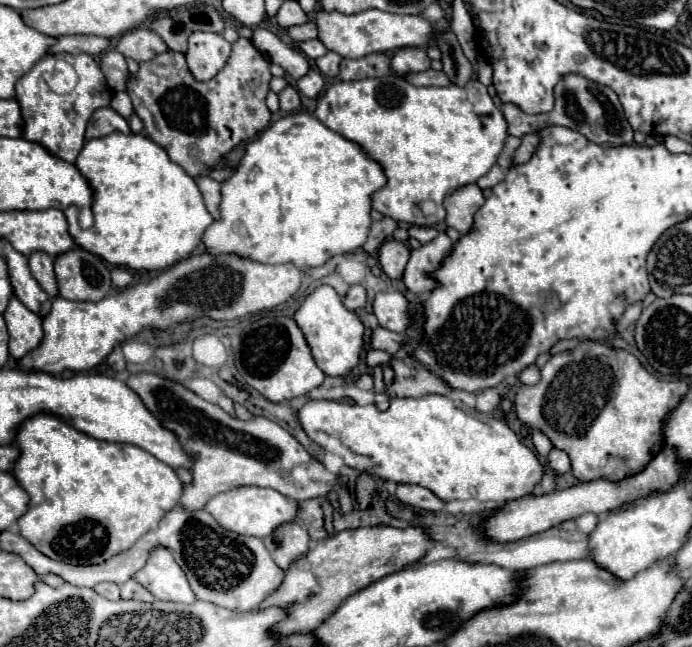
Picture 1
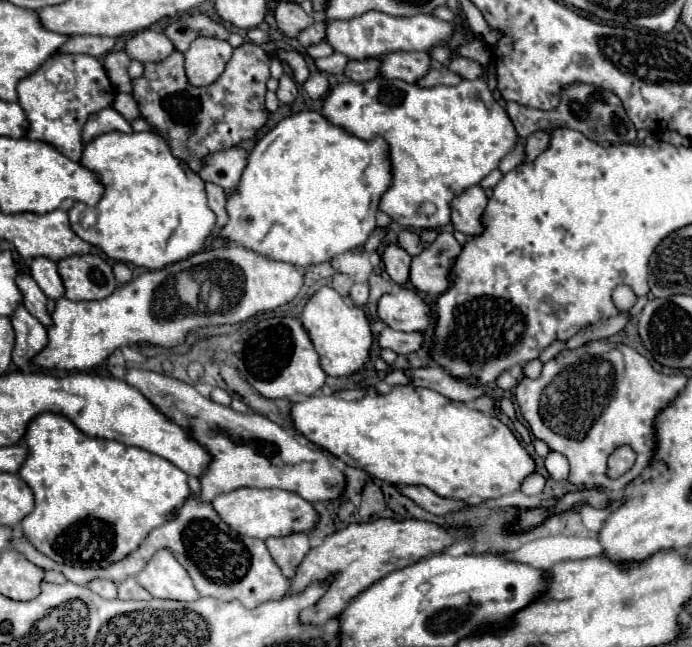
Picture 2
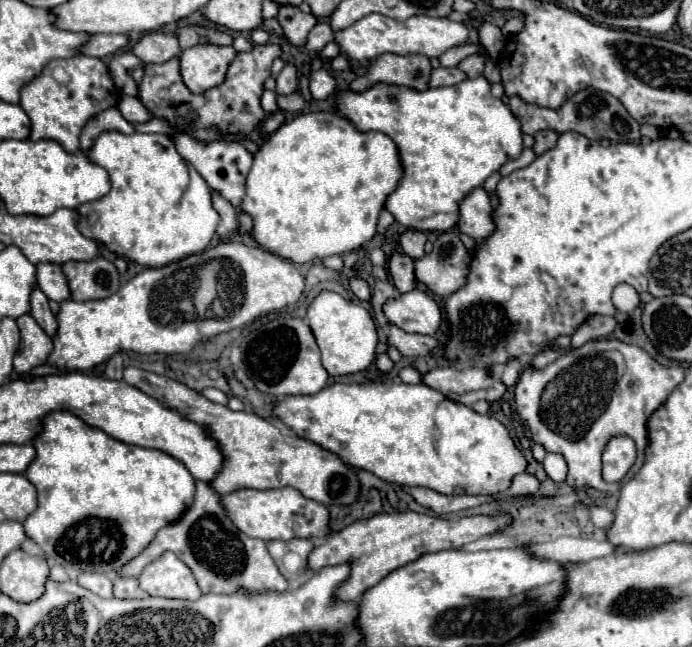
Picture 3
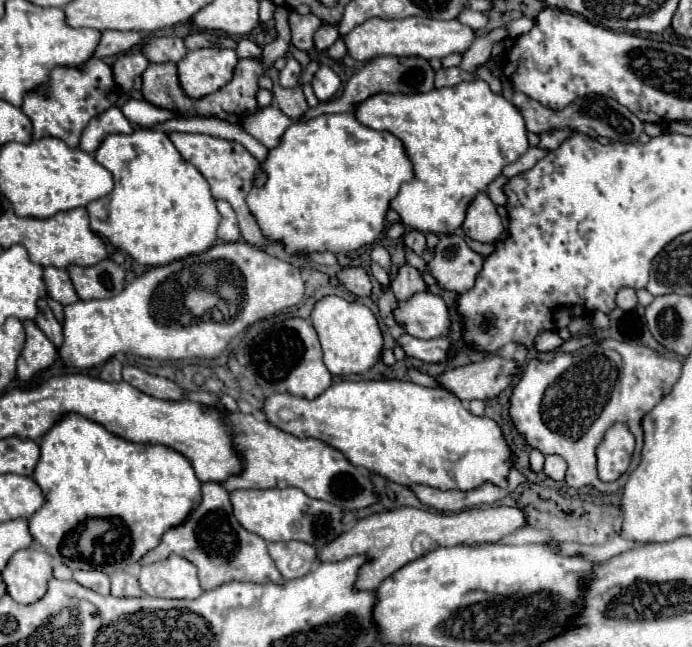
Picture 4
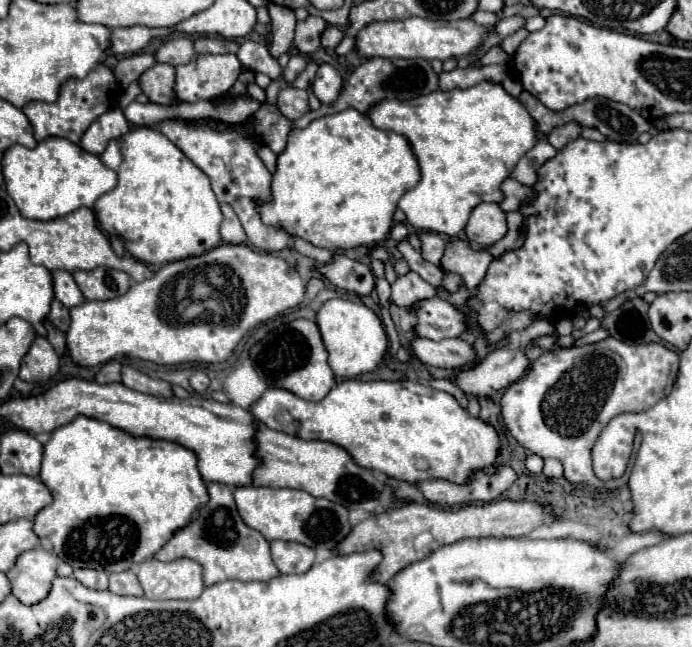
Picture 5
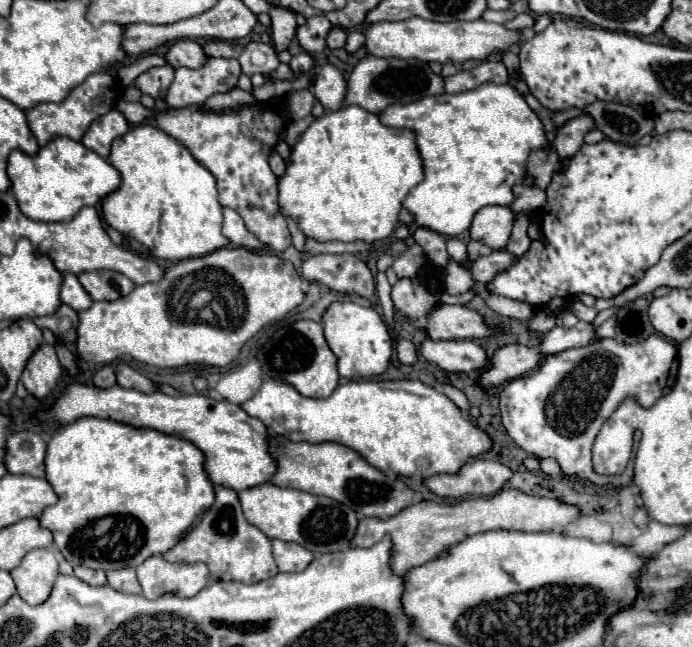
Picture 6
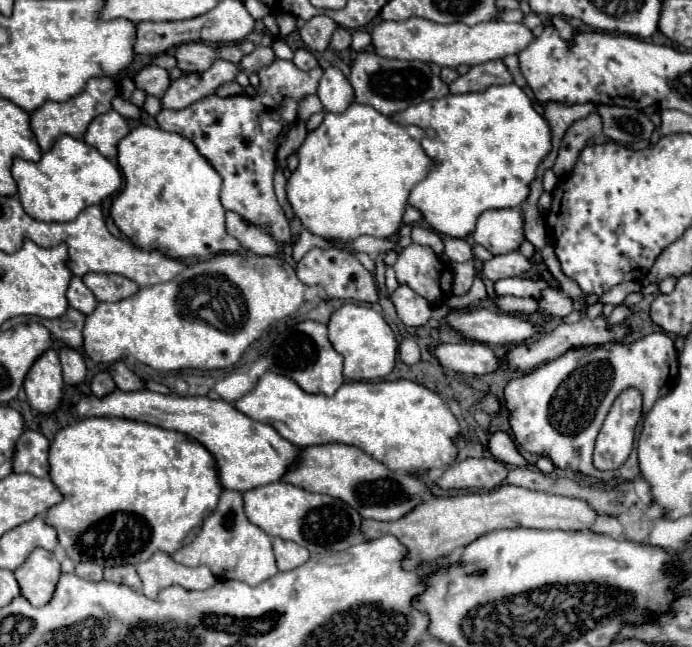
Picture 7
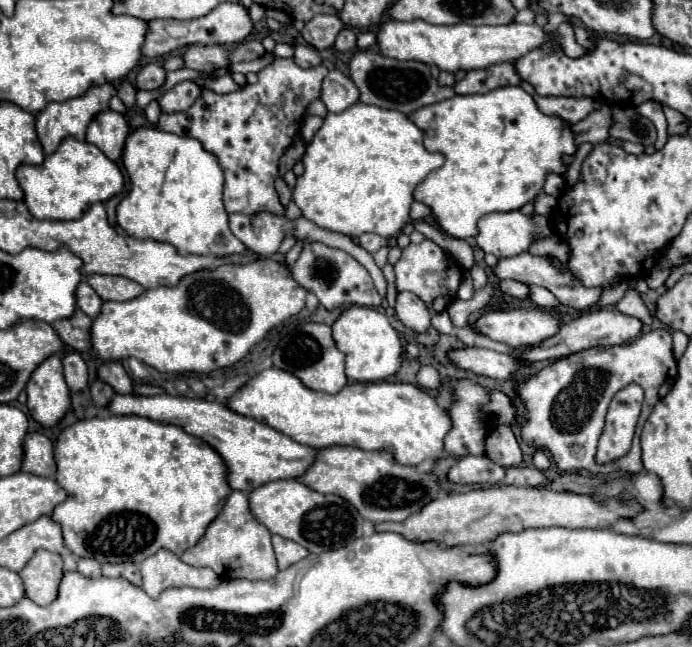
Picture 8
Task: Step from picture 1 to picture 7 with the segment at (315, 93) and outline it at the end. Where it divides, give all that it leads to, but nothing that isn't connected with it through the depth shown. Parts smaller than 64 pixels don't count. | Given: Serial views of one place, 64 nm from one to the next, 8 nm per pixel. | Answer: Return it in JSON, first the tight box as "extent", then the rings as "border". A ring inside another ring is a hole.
{"extent":[318,68,354,112],"border":[[[326,68],[320,78],[318,98],[324,104],[324,110],[344,112],[354,102],[354,90],[338,68]]]}

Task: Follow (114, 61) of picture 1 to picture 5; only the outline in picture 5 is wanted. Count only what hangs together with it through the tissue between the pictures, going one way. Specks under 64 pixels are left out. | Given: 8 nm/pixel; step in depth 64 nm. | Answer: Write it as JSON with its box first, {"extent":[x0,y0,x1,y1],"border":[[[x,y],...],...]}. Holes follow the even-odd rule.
{"extent":[114,52,156,88],"border":[[[140,52],[140,54],[132,54],[122,58],[116,68],[114,68],[114,76],[116,80],[126,88],[128,84],[132,84],[134,80],[140,78],[140,74],[148,68],[152,68],[156,64],[156,56],[148,54],[148,52]]]}

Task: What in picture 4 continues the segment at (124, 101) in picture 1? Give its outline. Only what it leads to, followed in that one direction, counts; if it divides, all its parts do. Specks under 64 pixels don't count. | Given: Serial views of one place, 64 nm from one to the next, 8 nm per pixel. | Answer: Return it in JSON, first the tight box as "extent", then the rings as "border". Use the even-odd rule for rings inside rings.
{"extent":[122,100,180,128],"border":[[[130,100],[122,106],[122,114],[136,126],[146,126],[146,128],[152,128],[156,124],[162,124],[166,120],[172,120],[172,118],[180,118],[178,112],[172,112],[172,110],[166,110],[166,108],[158,108],[146,100]]]}

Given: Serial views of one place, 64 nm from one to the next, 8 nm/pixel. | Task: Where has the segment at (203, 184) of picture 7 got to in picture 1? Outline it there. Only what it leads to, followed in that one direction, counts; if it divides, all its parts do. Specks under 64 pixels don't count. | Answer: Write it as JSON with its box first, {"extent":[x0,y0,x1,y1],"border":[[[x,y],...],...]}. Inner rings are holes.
{"extent":[64,132,214,270],"border":[[[112,132],[102,138],[88,140],[76,160],[78,170],[88,178],[94,190],[94,226],[82,230],[78,224],[78,210],[64,210],[68,220],[68,232],[76,240],[76,244],[100,258],[104,258],[112,266],[126,266],[130,270],[166,270],[168,266],[188,258],[200,244],[206,228],[214,222],[212,214],[206,210],[202,192],[192,176],[188,176],[178,164],[174,164],[166,150],[158,146],[146,134],[120,134]]]}

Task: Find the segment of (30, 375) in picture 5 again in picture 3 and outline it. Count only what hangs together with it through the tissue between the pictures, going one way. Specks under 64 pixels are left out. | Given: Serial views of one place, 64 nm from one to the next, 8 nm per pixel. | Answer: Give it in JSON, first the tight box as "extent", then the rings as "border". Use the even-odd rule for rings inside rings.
{"extent":[14,314,54,374],"border":[[[30,314],[20,316],[16,322],[22,332],[22,342],[14,358],[14,370],[18,374],[28,374],[32,368],[48,360],[54,344],[52,344],[52,338],[44,334],[44,330],[36,324],[36,320]]]}

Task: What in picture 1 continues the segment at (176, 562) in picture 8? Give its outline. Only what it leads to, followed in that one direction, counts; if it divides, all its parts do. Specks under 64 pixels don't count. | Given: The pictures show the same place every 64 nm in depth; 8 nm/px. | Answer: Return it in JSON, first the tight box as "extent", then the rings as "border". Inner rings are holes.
{"extent":[136,548,196,604],"border":[[[156,548],[146,566],[136,572],[136,582],[148,588],[158,600],[172,600],[192,604],[196,600],[184,570],[176,564],[168,548]]]}

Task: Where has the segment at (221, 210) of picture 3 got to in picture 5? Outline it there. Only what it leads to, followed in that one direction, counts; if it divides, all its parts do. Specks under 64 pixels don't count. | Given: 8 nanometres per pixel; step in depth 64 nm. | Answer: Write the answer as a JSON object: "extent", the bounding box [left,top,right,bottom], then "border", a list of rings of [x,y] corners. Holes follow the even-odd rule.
{"extent":[220,204,248,244],"border":[[[222,204],[222,214],[224,214],[224,222],[220,226],[220,234],[222,234],[222,240],[226,244],[246,244],[248,238],[246,238],[246,232],[236,216],[236,212],[228,206],[228,204]]]}

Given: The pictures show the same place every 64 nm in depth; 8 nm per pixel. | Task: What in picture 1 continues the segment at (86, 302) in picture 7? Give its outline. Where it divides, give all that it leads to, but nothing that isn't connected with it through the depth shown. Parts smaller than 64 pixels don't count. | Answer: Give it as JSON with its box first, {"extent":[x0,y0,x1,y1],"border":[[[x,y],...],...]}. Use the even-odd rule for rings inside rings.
{"extent":[30,252,58,298],"border":[[[34,252],[30,256],[30,272],[48,296],[52,296],[52,298],[58,296],[58,284],[56,284],[56,274],[54,274],[54,258],[50,258],[44,252]]]}

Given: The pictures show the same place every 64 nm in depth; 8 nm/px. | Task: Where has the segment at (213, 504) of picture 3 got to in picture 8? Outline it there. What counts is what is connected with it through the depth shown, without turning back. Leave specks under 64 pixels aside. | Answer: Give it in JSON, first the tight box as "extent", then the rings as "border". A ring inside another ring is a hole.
{"extent":[180,490,278,580],"border":[[[234,490],[218,518],[208,526],[204,538],[192,550],[186,550],[180,558],[184,558],[184,562],[188,562],[190,566],[212,568],[222,580],[270,580],[278,572],[270,538],[272,534],[268,532],[268,528],[260,524],[250,512],[248,494]]]}

